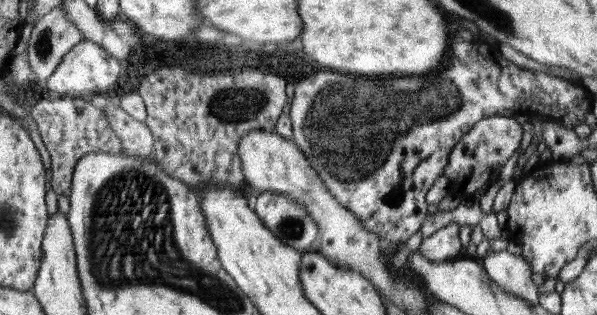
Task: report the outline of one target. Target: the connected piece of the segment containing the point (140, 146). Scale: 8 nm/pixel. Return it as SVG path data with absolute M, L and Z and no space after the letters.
M108 103L104 107L107 120L123 142L127 154L148 158L154 154L154 138L148 125L130 116L119 104Z

